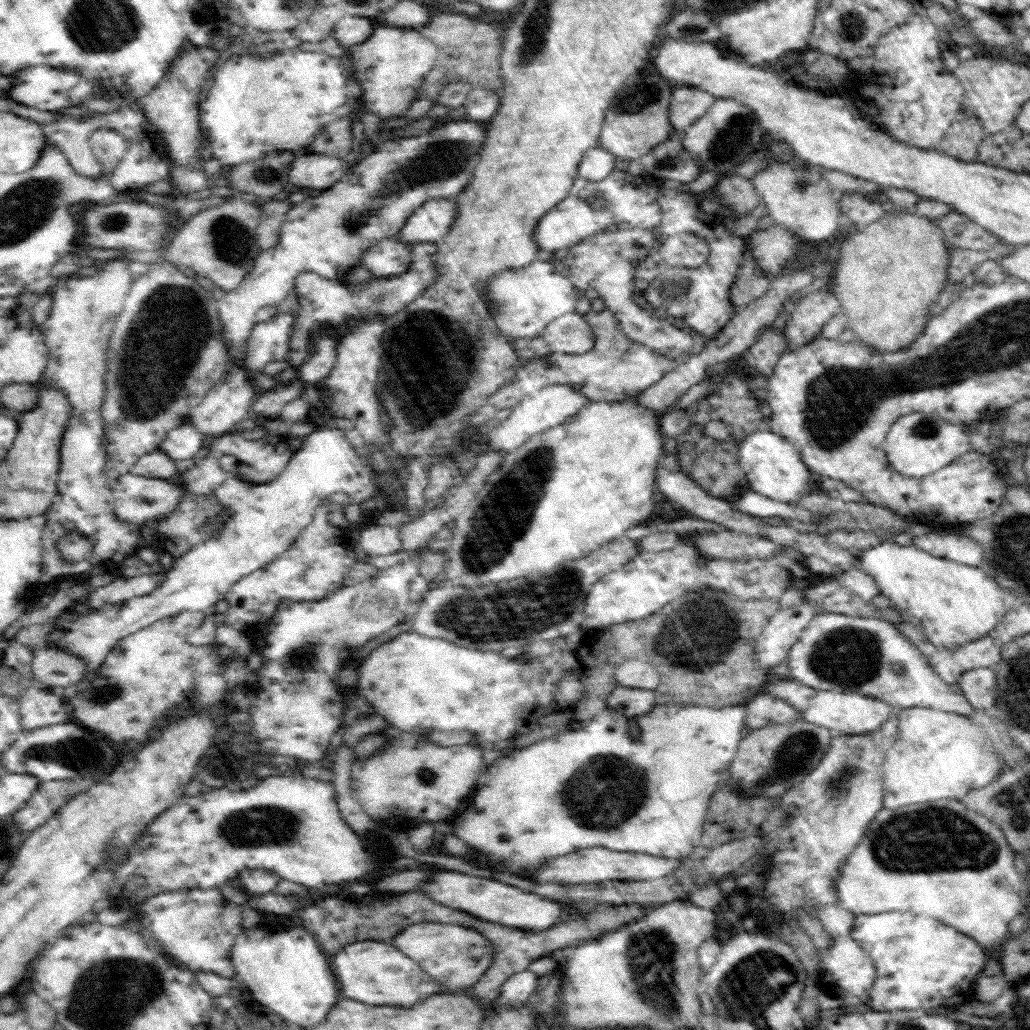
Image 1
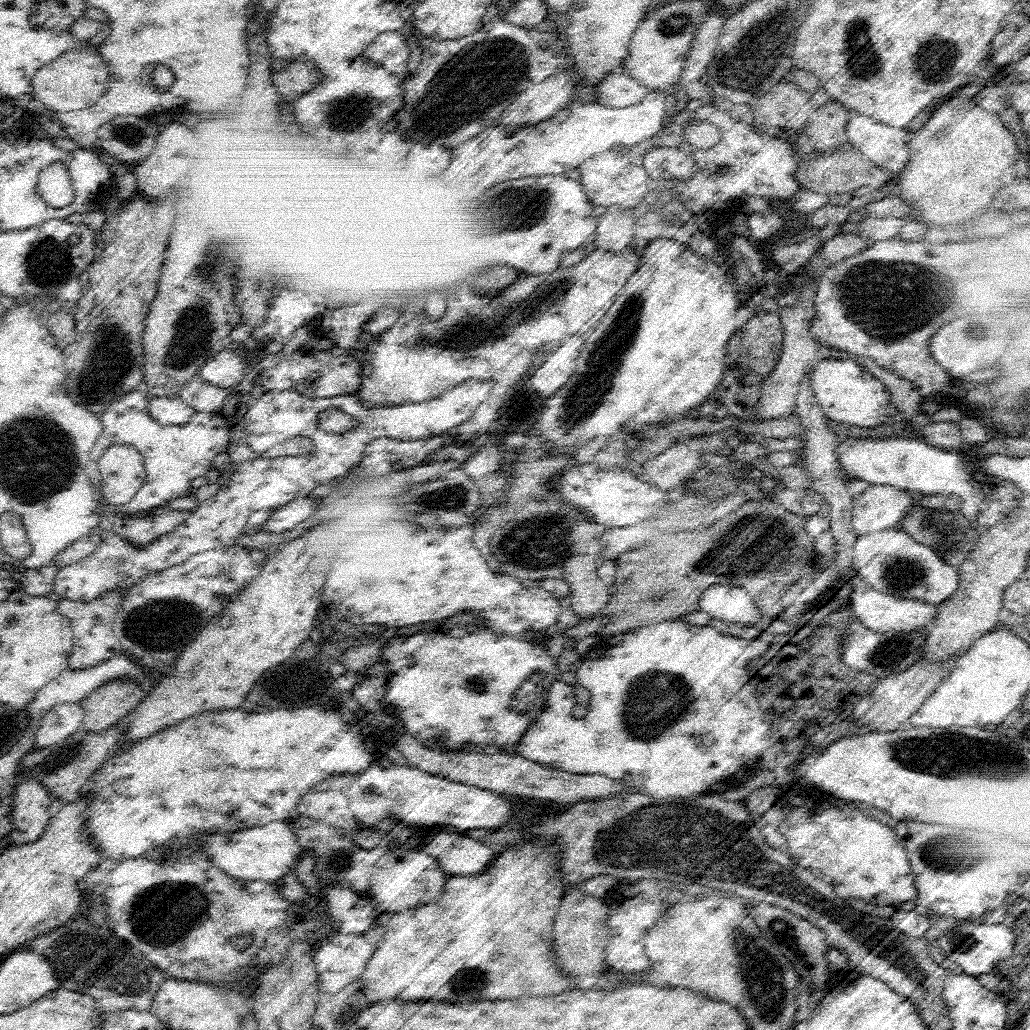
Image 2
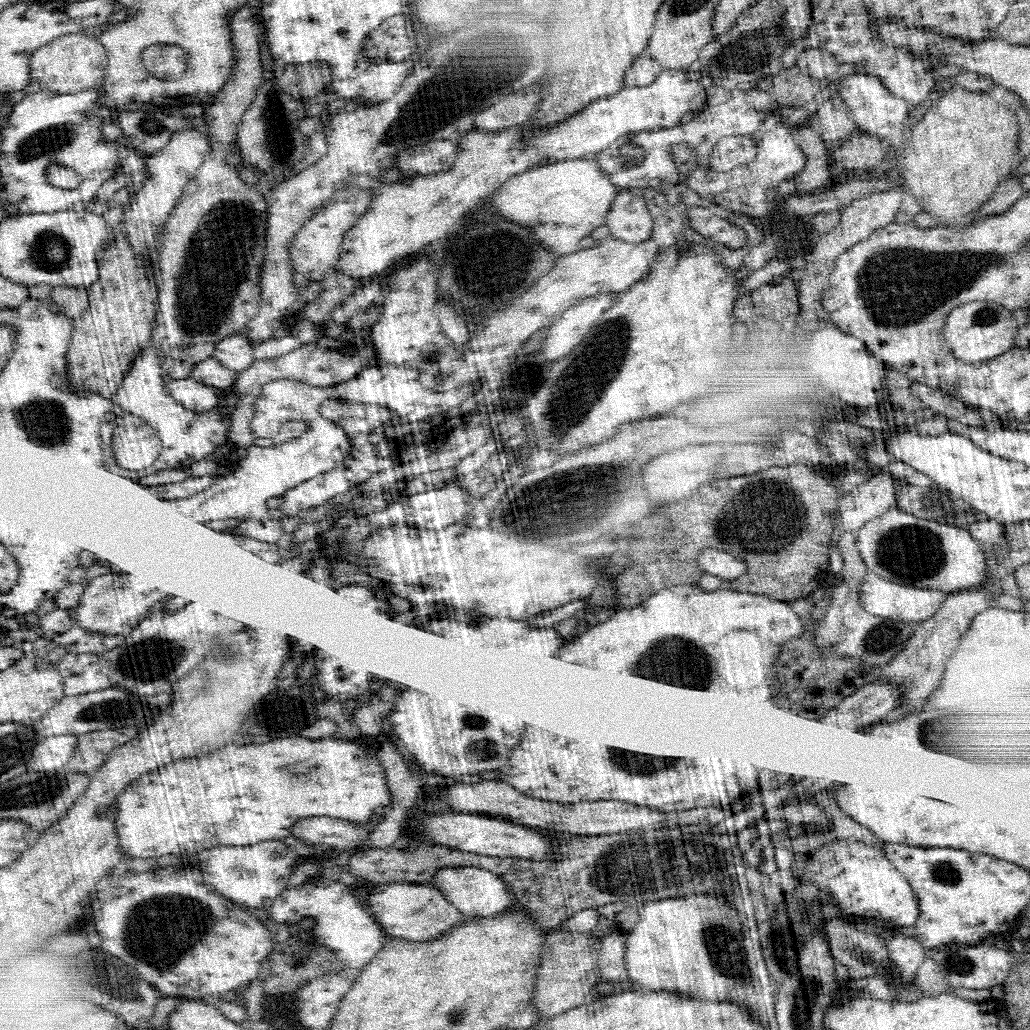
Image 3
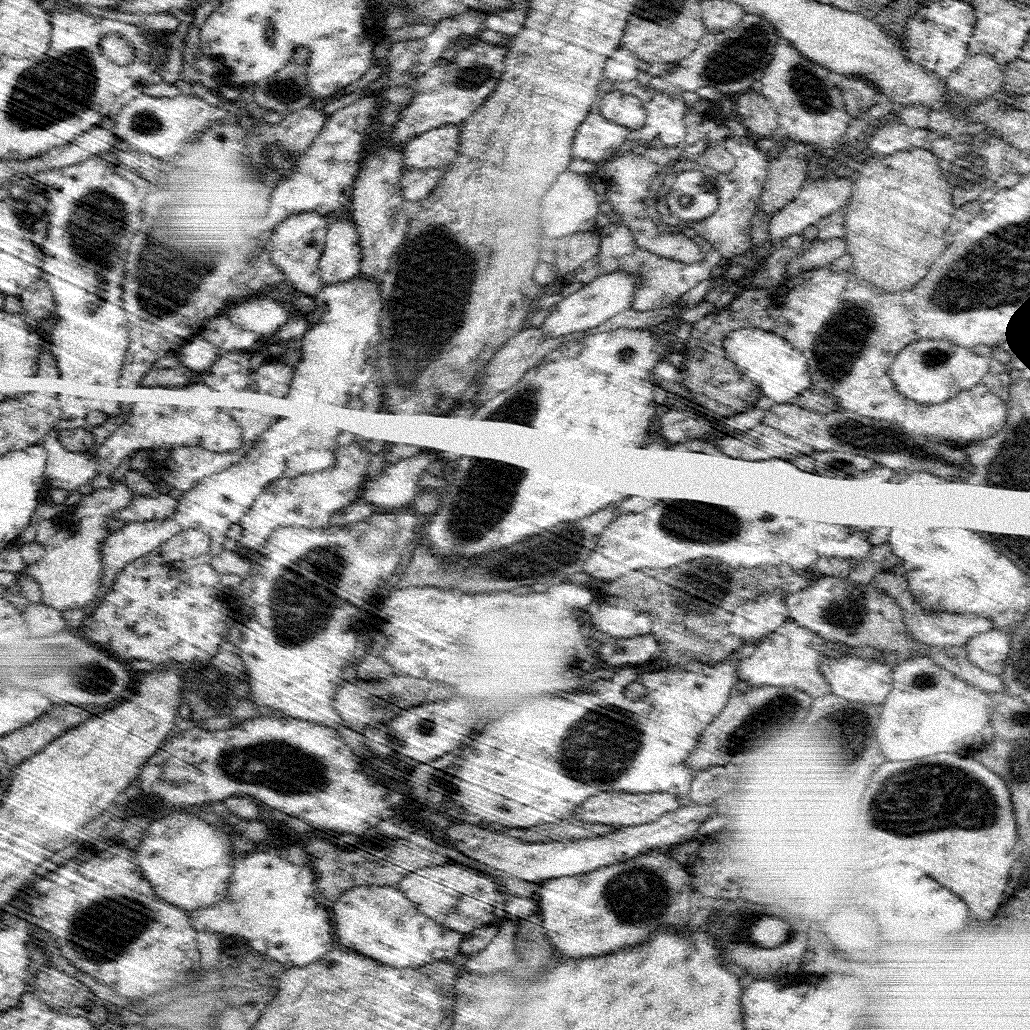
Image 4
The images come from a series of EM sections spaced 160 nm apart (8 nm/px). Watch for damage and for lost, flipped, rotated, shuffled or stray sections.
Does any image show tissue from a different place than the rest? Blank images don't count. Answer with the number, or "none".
none

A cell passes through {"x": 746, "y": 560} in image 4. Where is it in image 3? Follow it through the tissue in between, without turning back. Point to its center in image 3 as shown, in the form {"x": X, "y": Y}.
{"x": 670, "y": 476}

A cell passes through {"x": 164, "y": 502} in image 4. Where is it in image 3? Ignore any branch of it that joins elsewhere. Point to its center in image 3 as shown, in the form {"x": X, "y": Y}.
{"x": 173, "y": 490}

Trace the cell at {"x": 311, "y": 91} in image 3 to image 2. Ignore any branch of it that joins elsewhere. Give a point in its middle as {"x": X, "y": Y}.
{"x": 302, "y": 75}

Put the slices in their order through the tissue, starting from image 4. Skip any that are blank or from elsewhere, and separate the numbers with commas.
4, 1, 3, 2

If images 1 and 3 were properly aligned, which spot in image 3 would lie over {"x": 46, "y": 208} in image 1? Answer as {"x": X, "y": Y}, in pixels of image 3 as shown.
{"x": 103, "y": 120}

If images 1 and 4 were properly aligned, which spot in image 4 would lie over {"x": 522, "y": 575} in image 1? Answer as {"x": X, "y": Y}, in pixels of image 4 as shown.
{"x": 523, "y": 522}

